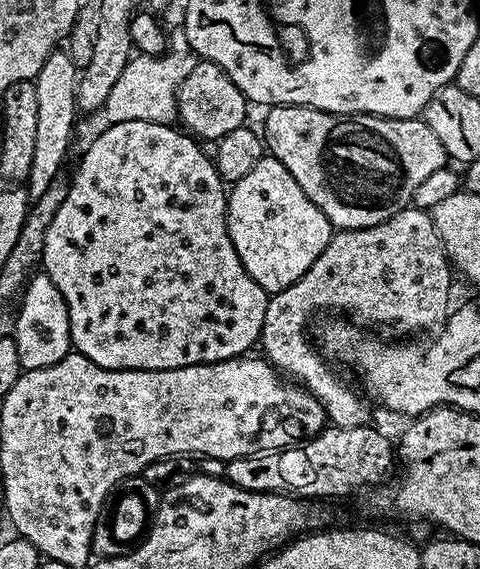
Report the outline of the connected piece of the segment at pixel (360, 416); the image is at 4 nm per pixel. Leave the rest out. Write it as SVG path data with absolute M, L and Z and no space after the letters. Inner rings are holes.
M403 206L397 214L385 218L385 222L377 222L377 226L336 231L329 246L317 254L317 262L293 282L291 289L276 292L268 299L261 337L262 355L284 377L312 392L323 404L327 419L334 427L366 424L372 419L368 401L363 401L333 372L320 349L311 345L306 332L311 315L336 308L339 311L336 313L364 329L435 330L446 323L452 307L451 272L453 276L453 265L435 225L435 217L424 208ZM303 292L311 293L306 296Z

